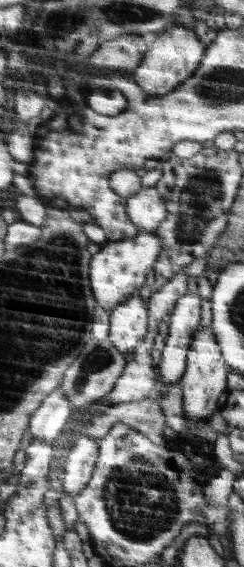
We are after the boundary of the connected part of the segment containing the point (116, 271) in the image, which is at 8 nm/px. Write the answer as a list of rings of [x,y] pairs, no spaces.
[[[140,230],[134,238],[101,245],[90,264],[90,281],[96,305],[111,312],[116,306],[131,299],[134,290],[144,284],[144,276],[152,270],[152,264],[156,264],[162,248],[162,240],[159,240],[155,230]]]

